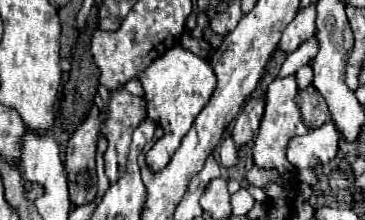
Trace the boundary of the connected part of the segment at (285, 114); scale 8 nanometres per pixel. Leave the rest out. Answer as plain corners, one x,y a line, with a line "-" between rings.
288,75
288,77
276,77
266,91
266,109
264,109
264,117
260,123
260,131
254,139
254,163
258,167
270,169
276,167
280,171
292,171
294,167
288,163
286,159
286,143
290,137
294,135
306,135
308,127
302,123
300,119
300,111
298,105
294,103
294,97
298,93
296,87
296,77

